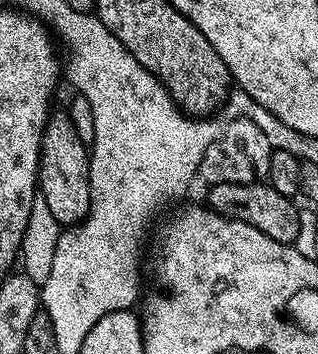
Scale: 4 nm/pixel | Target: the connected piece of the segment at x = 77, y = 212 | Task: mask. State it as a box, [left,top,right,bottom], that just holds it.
[38,114,90,225]

